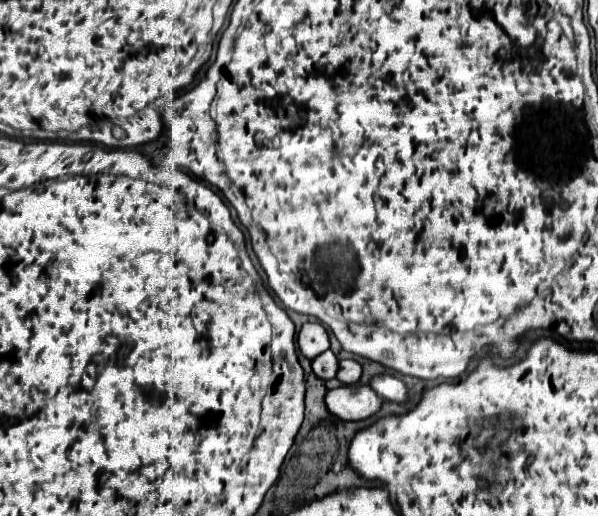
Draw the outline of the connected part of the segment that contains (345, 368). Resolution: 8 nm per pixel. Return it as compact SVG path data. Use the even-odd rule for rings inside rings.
M342 359L342 361L338 363L338 373L336 373L336 377L338 377L340 383L344 383L344 385L354 385L354 383L360 379L360 375L362 375L362 367L360 367L354 359Z

